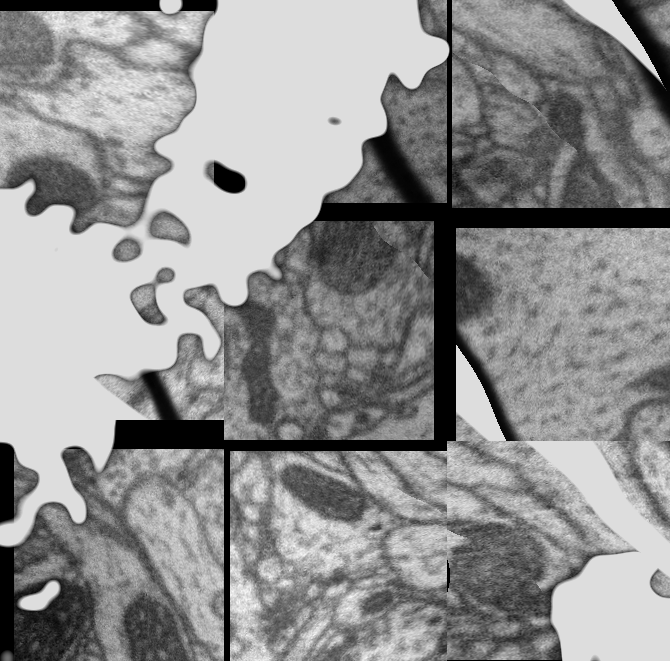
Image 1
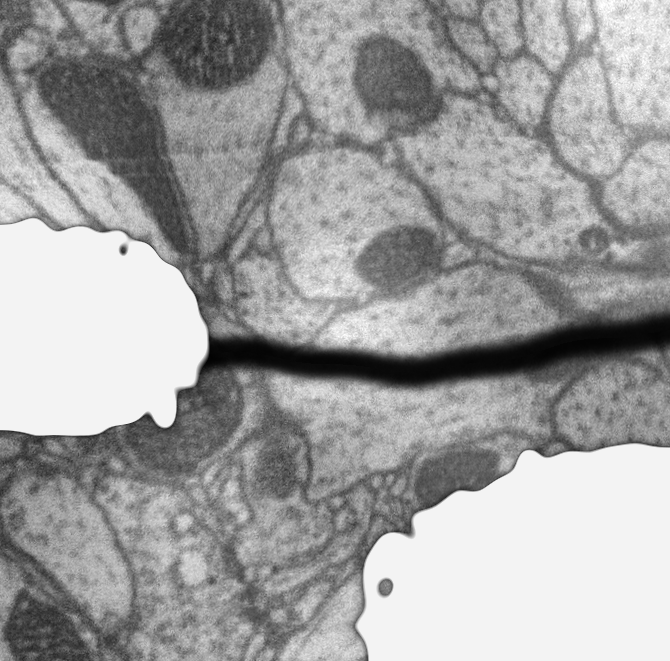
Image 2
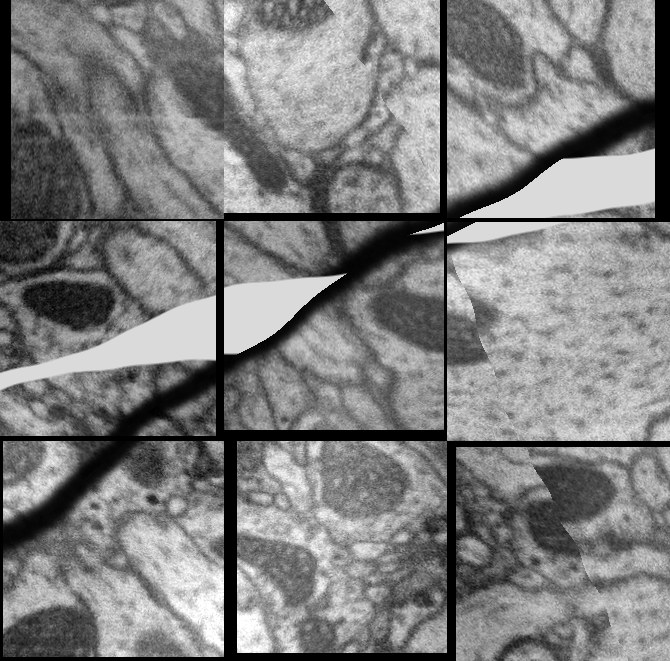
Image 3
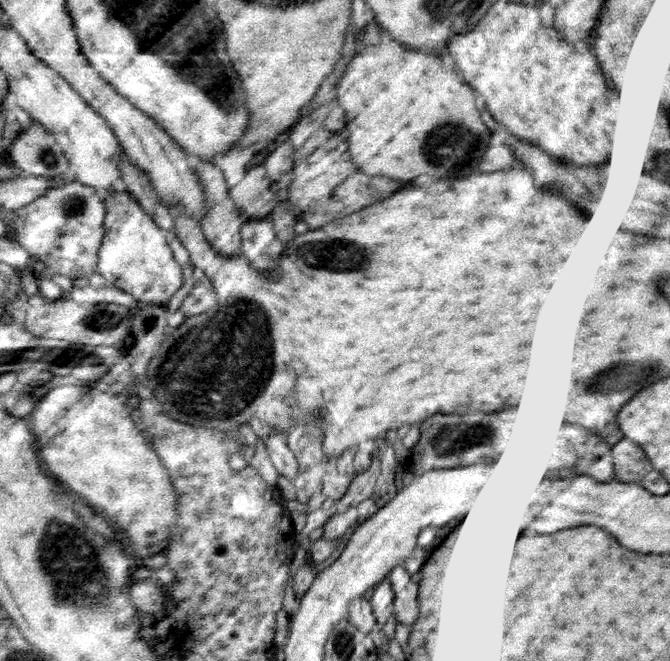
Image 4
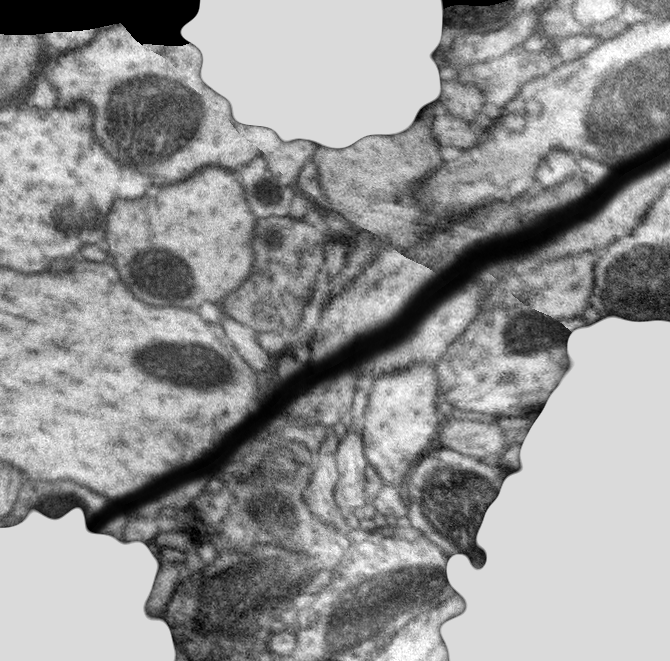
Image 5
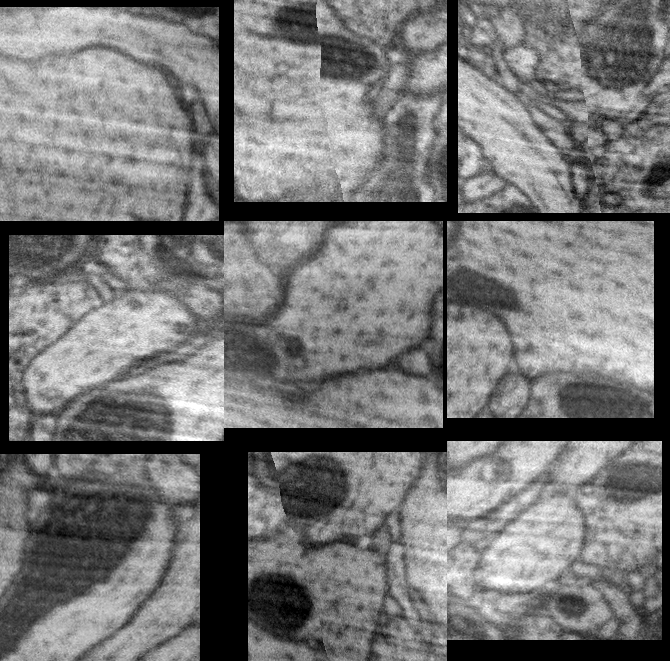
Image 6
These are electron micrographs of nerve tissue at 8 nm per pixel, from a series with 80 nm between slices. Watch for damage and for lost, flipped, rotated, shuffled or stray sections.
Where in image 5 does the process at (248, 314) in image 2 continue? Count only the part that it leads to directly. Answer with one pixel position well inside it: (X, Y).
(284, 249)

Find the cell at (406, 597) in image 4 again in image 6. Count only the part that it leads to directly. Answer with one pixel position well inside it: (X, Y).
(198, 211)

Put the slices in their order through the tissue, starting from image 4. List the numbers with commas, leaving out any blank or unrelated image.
4, 2, 6, 1, 3, 5

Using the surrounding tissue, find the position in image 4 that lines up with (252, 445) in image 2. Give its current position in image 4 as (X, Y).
(285, 395)

